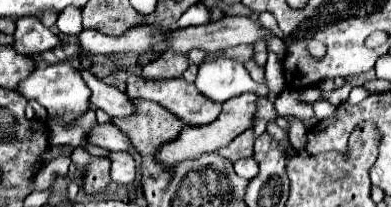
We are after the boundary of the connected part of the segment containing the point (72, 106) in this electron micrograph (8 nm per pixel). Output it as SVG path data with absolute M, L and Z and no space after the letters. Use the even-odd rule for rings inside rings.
M67 62L35 66L35 70L25 80L21 80L17 84L17 92L21 96L25 96L27 100L37 100L49 112L49 116L59 114L67 122L71 122L73 118L77 118L81 112L85 112L89 108L89 96L91 96L81 74L73 66L69 66Z

